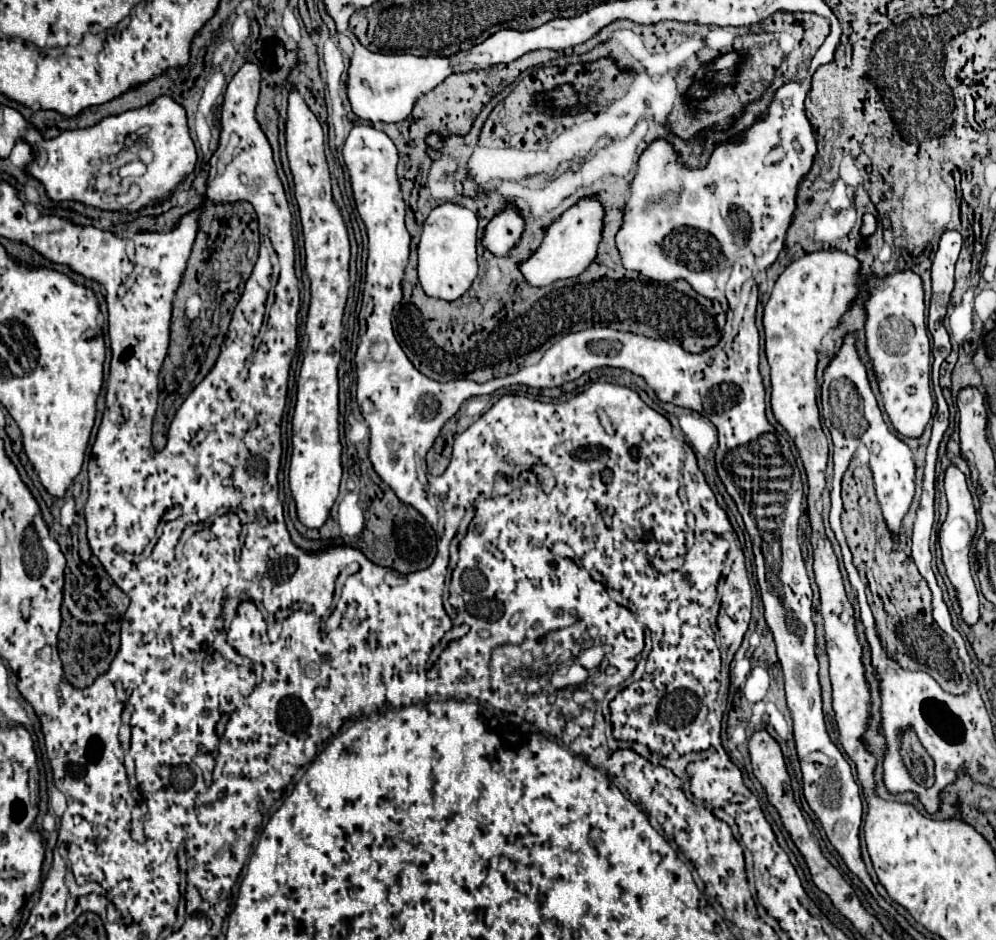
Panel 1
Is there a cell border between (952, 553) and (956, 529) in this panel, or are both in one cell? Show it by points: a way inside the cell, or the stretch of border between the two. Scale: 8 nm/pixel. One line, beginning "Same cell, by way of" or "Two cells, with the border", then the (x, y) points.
Same cell, by way of (954, 541)

